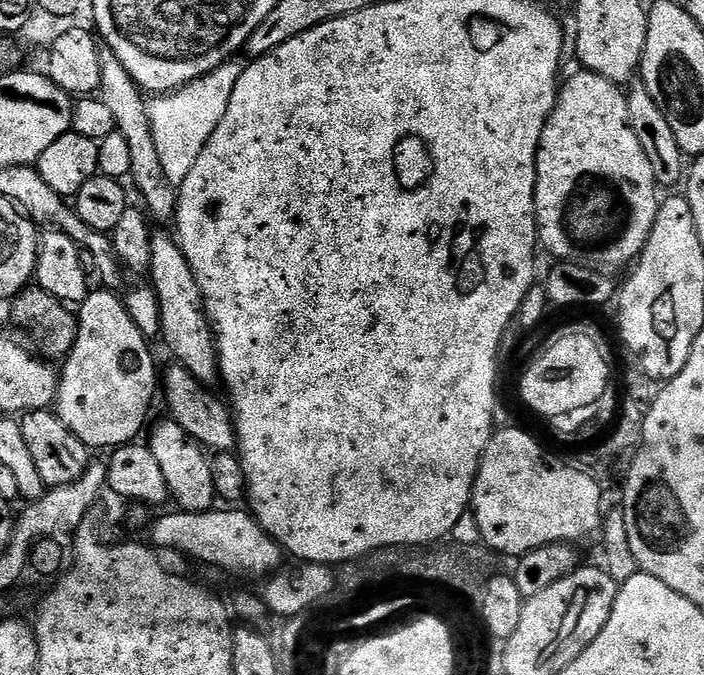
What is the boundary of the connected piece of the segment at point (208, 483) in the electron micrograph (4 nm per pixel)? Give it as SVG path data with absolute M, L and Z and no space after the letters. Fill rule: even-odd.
M163 418L156 425L151 425L146 436L150 454L154 454L154 462L158 462L162 475L166 478L168 495L174 501L175 507L186 512L207 512L217 503L218 497L214 490L214 476L210 474L209 455L205 449L196 443L178 422Z

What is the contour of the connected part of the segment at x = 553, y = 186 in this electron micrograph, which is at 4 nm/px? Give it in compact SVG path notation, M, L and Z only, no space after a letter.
M576 70L576 73L568 81L559 85L556 94L556 105L552 107L552 113L548 115L548 121L544 123L540 148L536 152L536 193L534 194L536 238L541 249L544 248L560 262L579 262L585 268L593 270L609 270L608 268L627 269L639 257L646 244L653 220L656 217L658 203L658 185L654 178L654 170L650 166L650 158L638 146L638 138L634 138L634 130L630 130L630 122L626 114L626 95L617 85L611 84L606 78L587 70Z

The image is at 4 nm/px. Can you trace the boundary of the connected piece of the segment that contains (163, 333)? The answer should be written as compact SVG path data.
M153 235L148 241L150 256L146 275L152 279L150 287L160 307L159 339L164 340L175 363L190 370L190 374L194 374L194 378L198 378L200 384L212 386L215 380L217 383L221 379L220 355L216 352L216 335L212 332L212 325L204 314L200 287L186 258L180 253L179 243L171 235L168 236Z

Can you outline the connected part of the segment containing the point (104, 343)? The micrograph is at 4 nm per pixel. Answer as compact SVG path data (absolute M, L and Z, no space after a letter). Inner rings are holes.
M89 291L88 297L80 303L75 313L77 334L73 348L63 361L64 369L61 367L58 372L54 411L58 419L89 449L111 450L122 444L133 443L139 437L136 435L145 431L149 423L148 407L152 404L152 395L158 392L158 372L156 376L156 360L148 349L149 337L138 330L123 299L115 291L99 291Z

